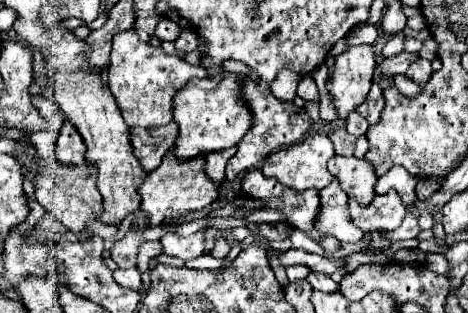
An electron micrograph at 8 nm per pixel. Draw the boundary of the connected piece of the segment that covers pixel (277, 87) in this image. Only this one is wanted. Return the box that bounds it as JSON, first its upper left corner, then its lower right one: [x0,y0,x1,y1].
[269,69,305,101]

